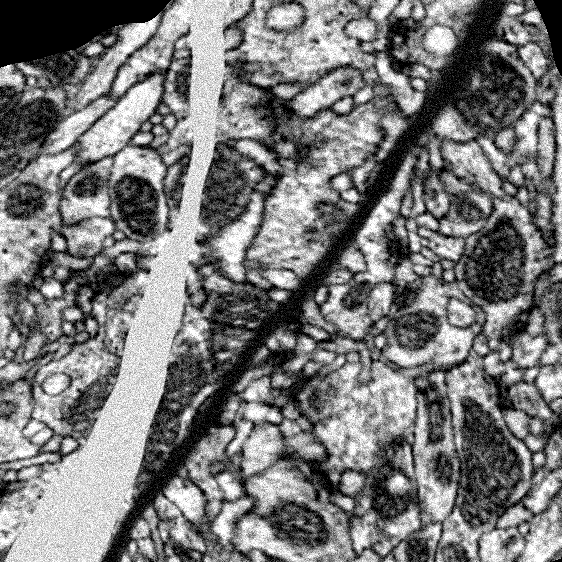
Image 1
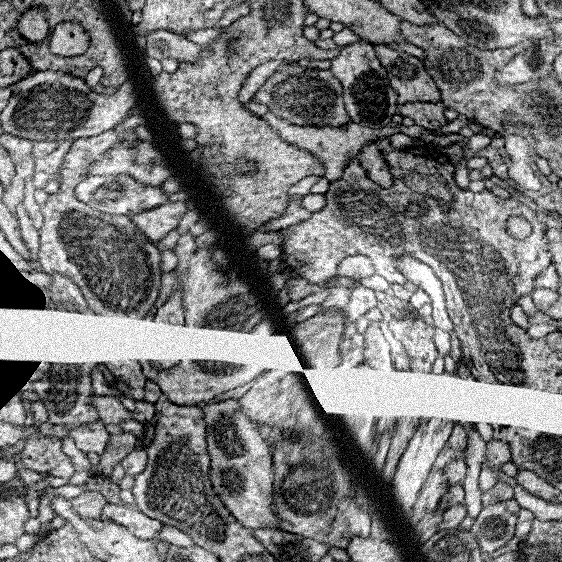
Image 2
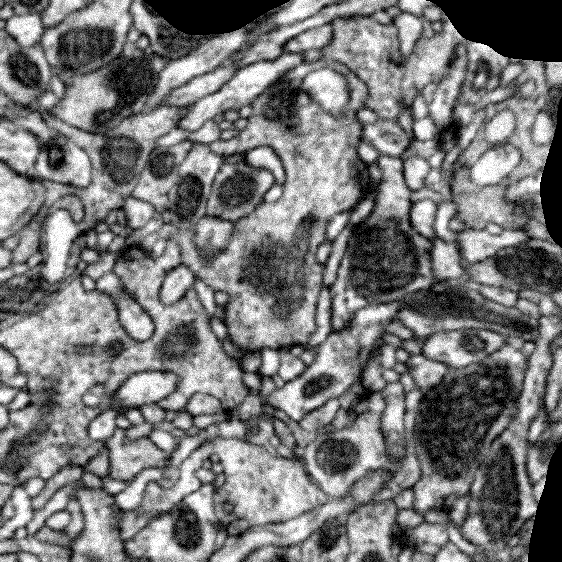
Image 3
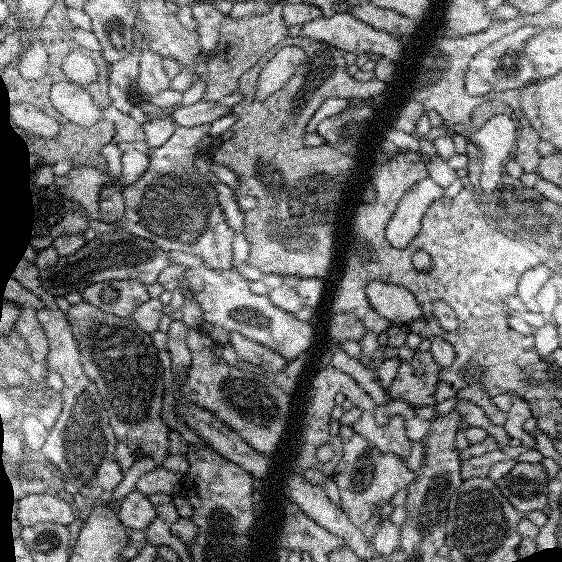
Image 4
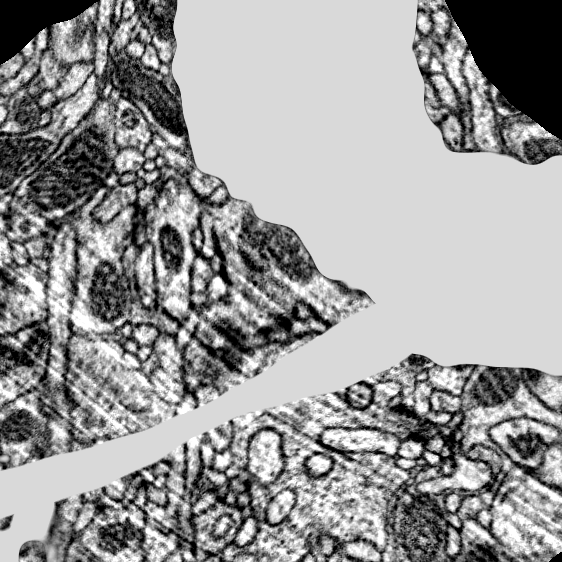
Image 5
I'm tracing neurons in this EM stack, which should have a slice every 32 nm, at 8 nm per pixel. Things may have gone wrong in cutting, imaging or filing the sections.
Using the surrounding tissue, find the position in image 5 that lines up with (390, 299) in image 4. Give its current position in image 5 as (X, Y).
(267, 456)

